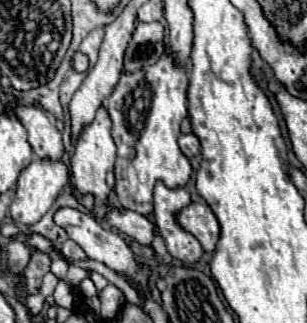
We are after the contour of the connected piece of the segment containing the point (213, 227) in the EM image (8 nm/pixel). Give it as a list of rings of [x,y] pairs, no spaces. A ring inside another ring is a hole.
[[[191,203],[187,205],[181,213],[179,213],[179,223],[197,237],[197,241],[201,243],[201,247],[209,253],[215,251],[219,235],[221,235],[221,227],[219,221],[215,217],[215,213],[211,211],[211,207],[207,203]]]

